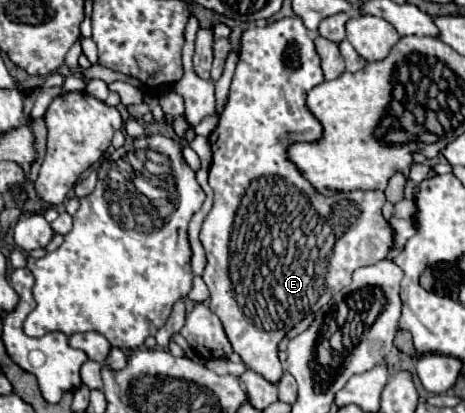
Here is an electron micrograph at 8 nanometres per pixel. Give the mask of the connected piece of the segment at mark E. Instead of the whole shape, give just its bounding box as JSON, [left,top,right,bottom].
[200,19,394,383]

